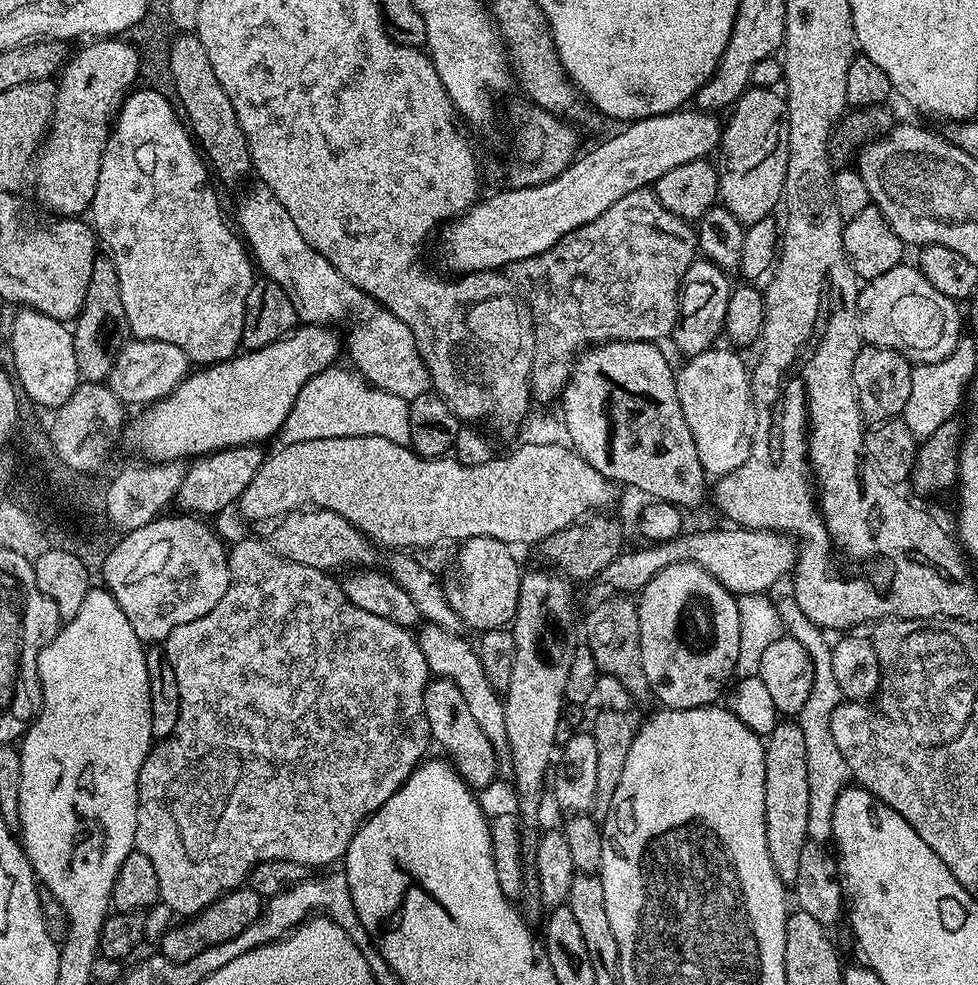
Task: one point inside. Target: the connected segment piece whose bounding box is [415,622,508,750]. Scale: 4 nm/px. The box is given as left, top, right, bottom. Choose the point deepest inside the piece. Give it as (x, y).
(448, 656)

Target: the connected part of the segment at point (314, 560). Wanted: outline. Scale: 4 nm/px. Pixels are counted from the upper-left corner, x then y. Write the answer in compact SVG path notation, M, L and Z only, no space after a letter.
M304 506L287 513L277 524L280 525L266 536L267 543L272 551L290 562L302 562L302 566L314 566L327 573L331 573L332 568L342 567L343 564L372 566L377 563L375 561L377 549L373 543L355 524L349 524L348 520L337 512Z

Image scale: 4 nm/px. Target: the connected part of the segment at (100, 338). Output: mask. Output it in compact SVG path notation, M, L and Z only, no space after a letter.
M97 255L94 270L90 270L90 286L86 286L86 302L82 302L82 310L76 315L70 331L81 381L107 381L114 353L119 349L122 338L129 335L126 306L122 306L122 286L118 286L118 270L111 256Z

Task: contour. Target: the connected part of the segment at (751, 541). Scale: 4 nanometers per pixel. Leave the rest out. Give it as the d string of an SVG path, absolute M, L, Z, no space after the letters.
M724 526L728 528L708 528L705 532L681 531L680 535L670 538L661 544L649 543L644 548L636 548L621 552L610 566L606 566L602 573L602 580L609 584L611 591L616 594L636 594L641 588L655 578L666 566L671 564L680 564L684 560L689 560L692 564L702 566L711 576L721 584L727 592L739 598L746 594L767 593L768 588L772 588L792 567L796 564L796 548L793 537L783 532L764 532L760 528L741 528L739 526Z

